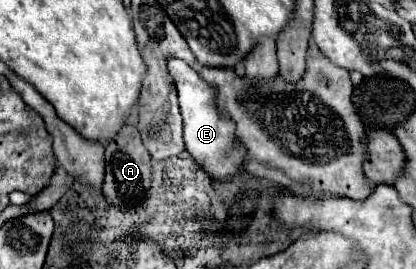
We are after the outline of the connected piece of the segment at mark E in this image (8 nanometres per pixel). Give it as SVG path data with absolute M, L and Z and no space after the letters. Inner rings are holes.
M168 59L168 71L176 83L178 89L178 103L180 103L180 115L184 119L184 143L186 149L192 153L198 163L204 165L206 173L212 173L214 179L226 181L236 171L240 171L240 161L244 159L244 149L234 139L234 123L218 113L218 107L214 105L214 87L208 87L202 77L184 61Z

